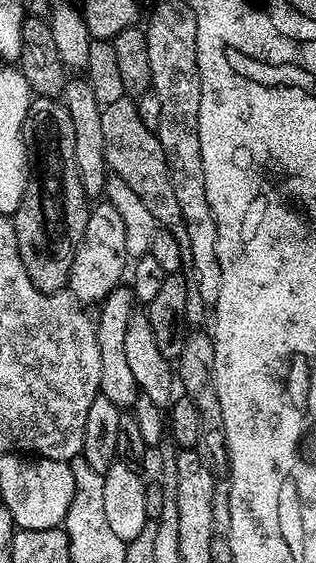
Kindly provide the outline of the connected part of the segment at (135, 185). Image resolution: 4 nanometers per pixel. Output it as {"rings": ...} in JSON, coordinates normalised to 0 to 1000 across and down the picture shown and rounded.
{"rings":[[[418,176],[351,181],[320,194],[326,217],[326,259],[332,288],[354,311],[389,316],[415,337],[440,350],[440,359],[465,373],[478,373],[478,387],[491,387],[506,403],[541,409],[554,416],[554,430],[566,430],[566,444],[579,451],[570,488],[592,506],[582,570],[604,579],[630,579],[655,554],[655,544],[633,528],[630,506],[617,485],[617,465],[604,458],[604,428],[592,425],[592,401],[579,394],[579,373],[566,373],[566,359],[554,352],[554,330],[541,330],[541,309],[516,274],[516,259],[503,252],[494,233],[453,224],[453,210],[440,210],[440,195]]]}

